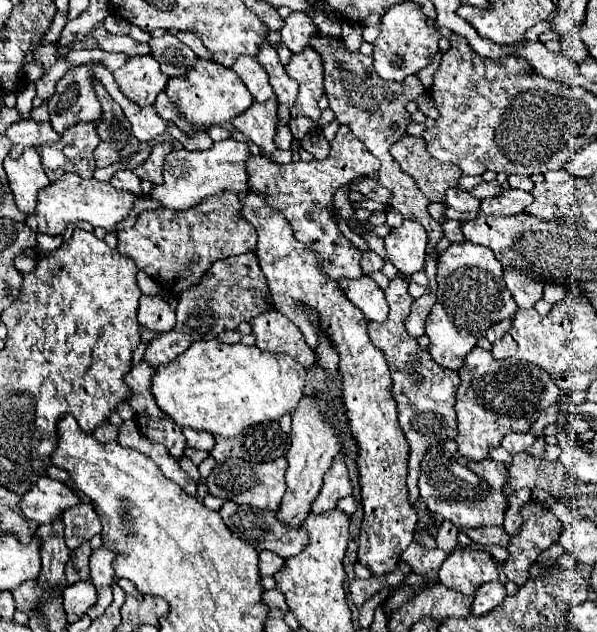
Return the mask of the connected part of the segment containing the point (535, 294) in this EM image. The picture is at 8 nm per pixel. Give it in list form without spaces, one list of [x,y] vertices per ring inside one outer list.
[[[504,268],[504,282],[518,308],[532,308],[542,298],[542,284],[528,280],[522,272],[514,268]]]

